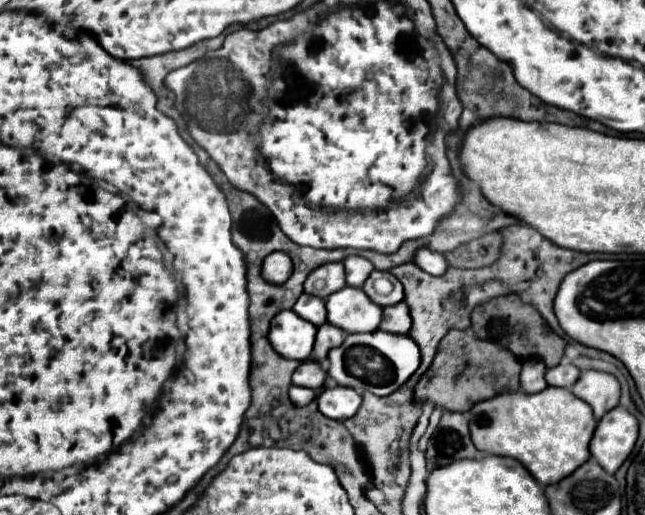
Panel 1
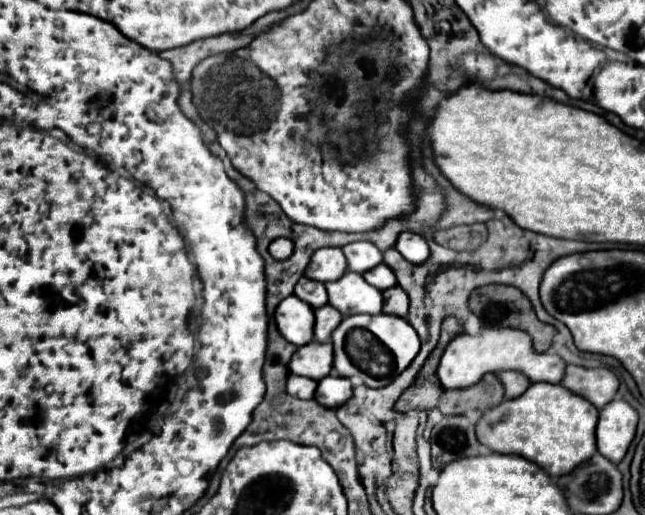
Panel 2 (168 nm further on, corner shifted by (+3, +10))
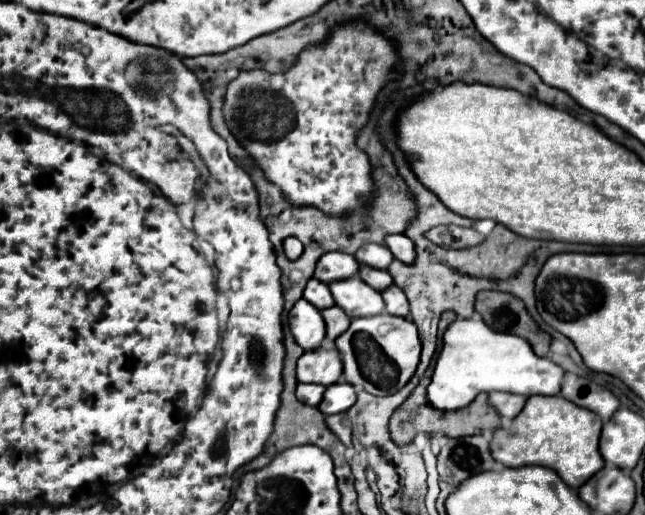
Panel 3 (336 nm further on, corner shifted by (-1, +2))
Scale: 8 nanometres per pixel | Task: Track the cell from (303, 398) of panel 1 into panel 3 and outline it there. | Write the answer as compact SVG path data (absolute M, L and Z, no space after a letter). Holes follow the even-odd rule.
M297 384L297 400L307 406L317 406L323 398L325 386L321 384Z

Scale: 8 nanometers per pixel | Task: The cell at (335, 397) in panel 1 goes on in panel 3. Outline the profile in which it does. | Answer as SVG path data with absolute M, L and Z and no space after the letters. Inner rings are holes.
M347 382L343 384L333 384L325 390L323 394L323 400L319 404L319 410L323 414L339 414L339 412L345 412L349 410L353 404L355 404L355 388Z

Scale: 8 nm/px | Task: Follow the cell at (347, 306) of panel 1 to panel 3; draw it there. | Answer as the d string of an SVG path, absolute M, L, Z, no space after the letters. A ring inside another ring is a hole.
M359 276L339 280L329 284L331 294L335 298L335 304L347 312L351 318L363 318L363 316L377 316L383 312L385 304L377 290L373 290L369 284L363 284Z

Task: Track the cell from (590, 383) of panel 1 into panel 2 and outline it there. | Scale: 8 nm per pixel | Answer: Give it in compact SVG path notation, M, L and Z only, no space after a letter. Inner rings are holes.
M569 364L565 370L565 378L561 380L561 384L571 390L573 394L583 396L585 400L589 400L591 404L595 404L595 408L603 408L605 404L609 404L619 388L619 380L615 378L615 374L607 368L581 368L581 366L573 366Z

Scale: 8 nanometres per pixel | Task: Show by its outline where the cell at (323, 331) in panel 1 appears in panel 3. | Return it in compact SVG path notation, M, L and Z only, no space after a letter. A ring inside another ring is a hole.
M331 306L327 310L321 310L321 316L327 326L327 340L335 340L337 336L341 336L349 328L349 322L351 322L349 316L339 306Z

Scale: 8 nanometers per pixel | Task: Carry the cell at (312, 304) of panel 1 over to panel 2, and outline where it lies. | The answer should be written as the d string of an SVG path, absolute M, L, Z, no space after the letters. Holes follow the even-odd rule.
M303 276L297 286L295 286L295 296L299 296L303 302L311 304L313 308L321 308L323 304L327 304L327 290L321 282L311 280L307 276Z

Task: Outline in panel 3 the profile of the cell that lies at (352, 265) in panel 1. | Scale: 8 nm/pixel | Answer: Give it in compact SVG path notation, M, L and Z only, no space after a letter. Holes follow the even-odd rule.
M365 244L365 246L359 248L355 258L357 258L359 264L365 264L365 266L371 266L371 268L377 268L377 270L387 270L391 260L393 260L393 254L385 246Z

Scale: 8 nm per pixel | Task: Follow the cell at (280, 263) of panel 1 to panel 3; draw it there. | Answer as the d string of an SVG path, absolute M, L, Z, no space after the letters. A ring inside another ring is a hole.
M287 238L283 242L283 250L285 250L285 256L289 260L297 260L303 254L303 244L297 238Z

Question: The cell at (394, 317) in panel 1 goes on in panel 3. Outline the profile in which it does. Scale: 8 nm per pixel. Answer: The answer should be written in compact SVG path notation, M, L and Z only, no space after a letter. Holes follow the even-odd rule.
M391 284L385 292L383 292L383 300L385 300L385 312L393 314L393 316L409 316L409 302L403 294L401 288L397 288L395 284Z

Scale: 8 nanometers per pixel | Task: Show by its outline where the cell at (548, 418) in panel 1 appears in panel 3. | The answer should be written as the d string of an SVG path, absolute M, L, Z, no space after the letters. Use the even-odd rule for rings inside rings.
M529 396L525 408L513 418L511 428L497 428L491 440L491 456L509 466L547 466L559 474L559 478L571 488L579 488L593 474L597 474L605 462L599 454L599 436L603 422L595 412L579 408L561 396Z

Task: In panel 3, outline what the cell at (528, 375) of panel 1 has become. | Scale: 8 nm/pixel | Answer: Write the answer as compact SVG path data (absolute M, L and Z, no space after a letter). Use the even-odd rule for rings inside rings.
M491 392L489 394L489 402L497 408L501 416L507 416L507 418L515 418L523 410L525 400L527 400L525 396L511 394L511 392Z

